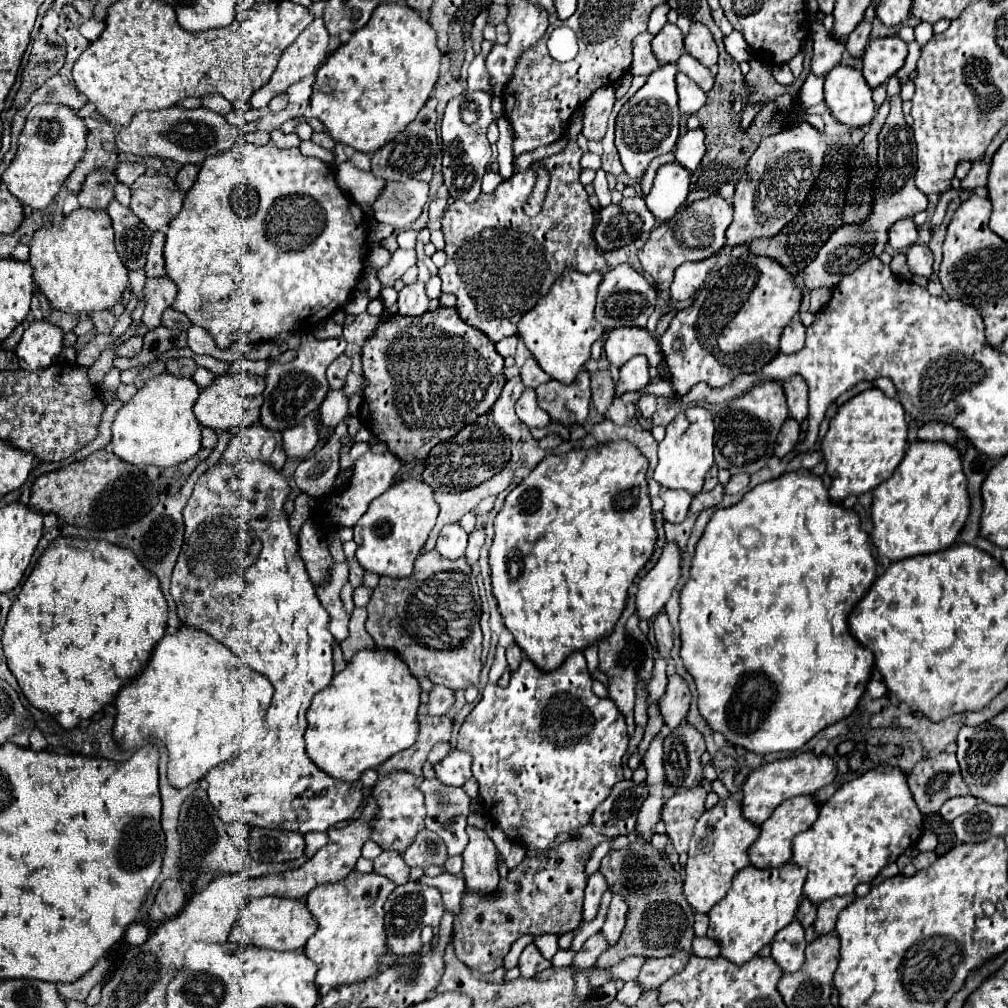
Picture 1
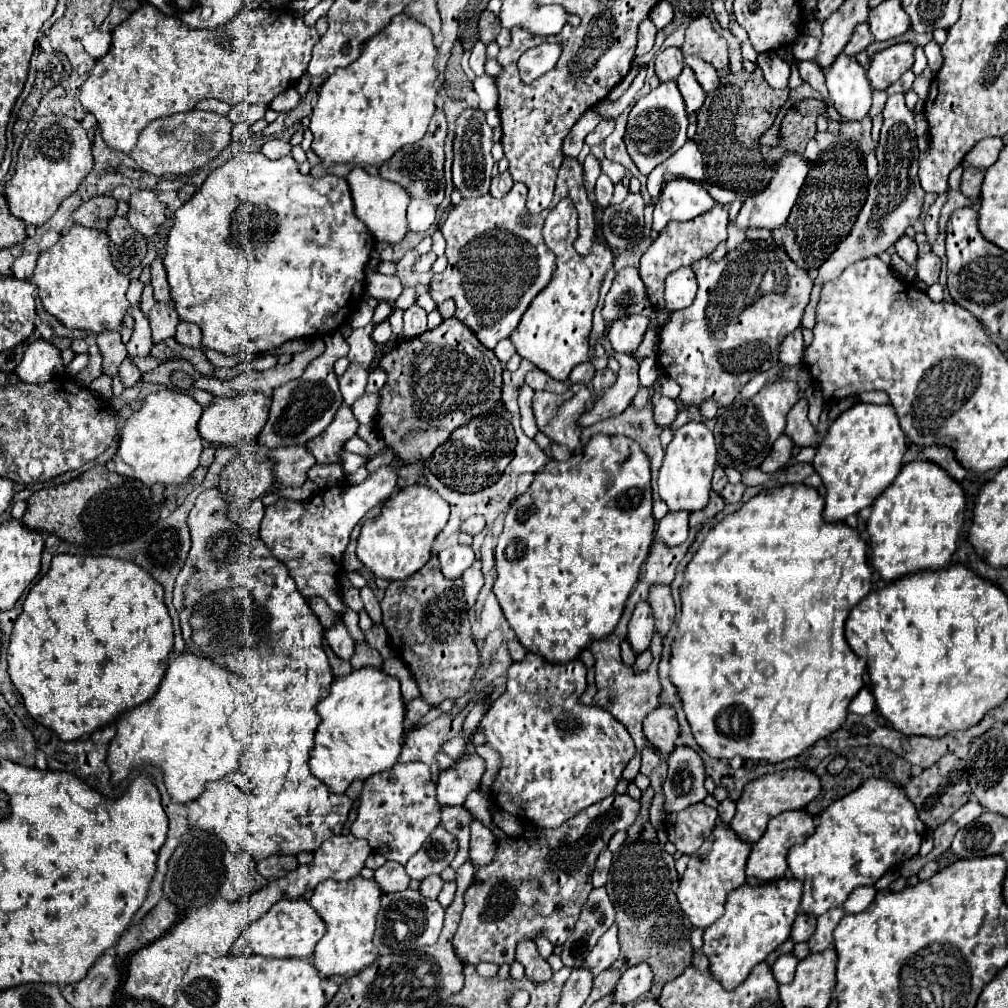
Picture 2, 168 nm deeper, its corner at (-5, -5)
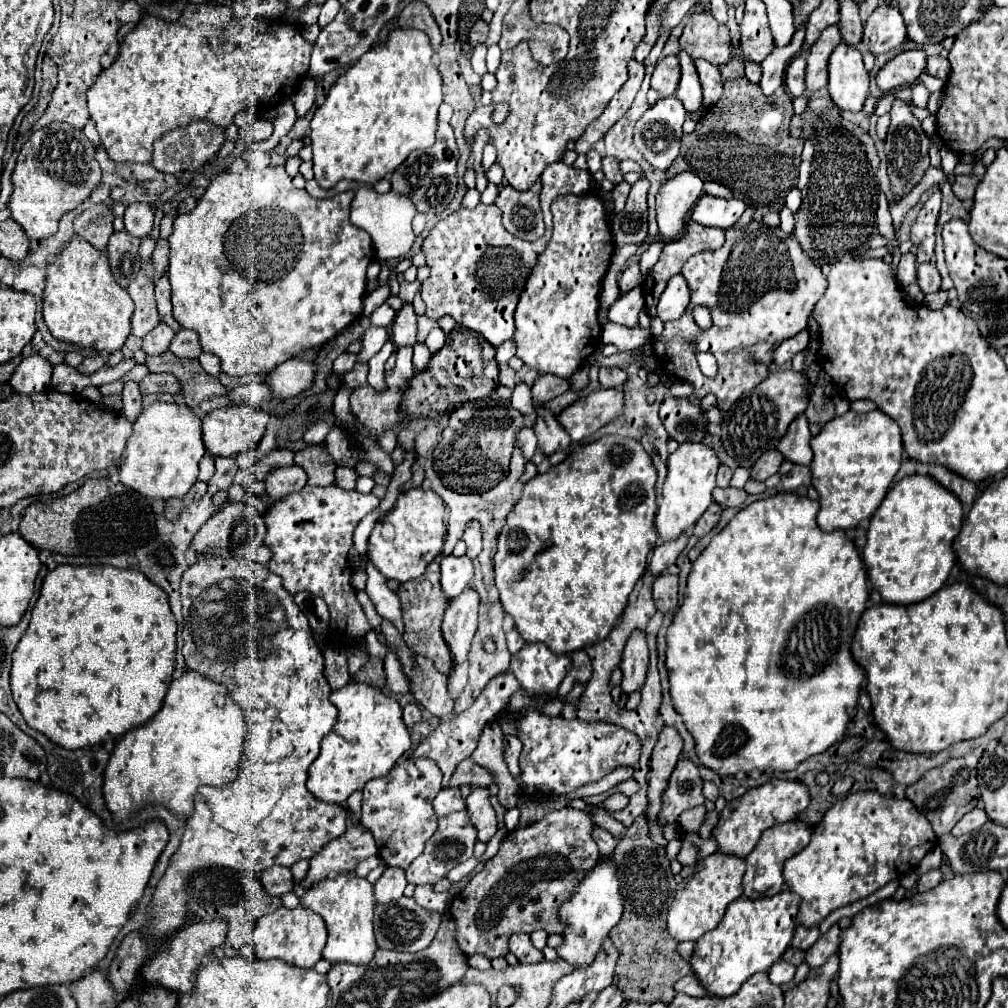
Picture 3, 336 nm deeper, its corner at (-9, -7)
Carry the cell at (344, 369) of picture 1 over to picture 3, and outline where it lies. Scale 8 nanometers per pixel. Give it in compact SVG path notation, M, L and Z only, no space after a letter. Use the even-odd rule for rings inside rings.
M344 352L344 354L340 354L340 356L334 360L334 372L336 372L338 376L342 376L344 372L352 370L354 362L356 362L356 356L350 354L350 352Z

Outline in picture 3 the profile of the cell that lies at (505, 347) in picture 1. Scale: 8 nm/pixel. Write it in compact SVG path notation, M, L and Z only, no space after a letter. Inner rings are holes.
M508 340L508 342L504 342L502 346L496 348L496 360L498 362L508 362L514 356L514 352L516 352L516 346L514 346L512 340Z

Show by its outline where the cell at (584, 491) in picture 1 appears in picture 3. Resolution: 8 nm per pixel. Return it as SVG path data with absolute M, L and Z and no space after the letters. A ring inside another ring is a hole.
M602 436L600 440L586 444L578 450L574 450L562 464L550 466L546 472L536 474L526 486L522 488L520 500L514 504L512 512L506 518L506 524L498 536L498 548L494 554L494 572L496 572L496 588L500 592L500 602L504 610L514 618L518 632L526 642L542 642L556 654L572 654L574 650L586 648L588 644L596 644L608 636L608 632L614 628L616 620L620 618L628 596L640 576L646 570L646 560L652 548L656 548L656 530L654 530L654 516L656 516L656 468L642 448L642 444L634 438L622 438L622 436Z

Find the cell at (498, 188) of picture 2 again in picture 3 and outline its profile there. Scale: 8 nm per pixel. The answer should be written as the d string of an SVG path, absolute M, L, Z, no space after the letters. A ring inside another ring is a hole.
M540 180L526 192L504 186L496 198L496 206L502 210L504 228L524 240L538 240L544 234L544 222L540 212Z

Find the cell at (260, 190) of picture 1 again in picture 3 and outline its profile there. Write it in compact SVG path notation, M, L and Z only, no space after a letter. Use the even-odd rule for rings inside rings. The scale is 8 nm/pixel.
M250 164L242 172L222 172L210 180L204 196L198 200L196 208L186 216L178 214L174 218L174 230L168 238L170 242L170 268L168 278L172 284L172 304L174 304L174 318L182 328L196 330L200 336L200 344L204 352L210 352L220 358L222 372L230 376L254 376L262 372L272 372L280 362L308 352L318 350L326 342L330 342L338 332L348 328L354 320L362 316L364 308L364 294L366 294L366 268L370 264L370 236L368 232L356 228L350 222L350 204L354 198L354 190L336 194L334 198L312 198L306 190L294 188L290 176L286 174L284 166L268 166L262 170L252 168ZM268 334L268 344L260 344L260 336Z

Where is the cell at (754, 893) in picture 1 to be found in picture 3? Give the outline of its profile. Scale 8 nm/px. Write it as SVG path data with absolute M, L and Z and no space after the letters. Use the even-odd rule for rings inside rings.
M784 890L770 898L738 898L734 900L724 920L708 934L704 934L690 956L692 974L712 996L732 996L740 990L740 986L756 972L766 972L780 956L786 952L792 940L792 932L796 928L800 896L792 890Z

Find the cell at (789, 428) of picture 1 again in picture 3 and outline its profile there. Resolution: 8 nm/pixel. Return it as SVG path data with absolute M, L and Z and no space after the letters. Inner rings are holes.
M778 450L764 452L764 456L760 456L760 460L756 460L754 466L750 468L750 478L752 478L752 480L760 480L760 482L764 482L766 478L770 478L772 474L778 472L782 460L784 460L784 458L780 456Z

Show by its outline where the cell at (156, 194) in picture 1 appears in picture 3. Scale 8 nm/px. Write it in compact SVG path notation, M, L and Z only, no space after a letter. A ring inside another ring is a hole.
M130 204L124 212L124 230L136 238L144 238L150 234L154 222L154 212L148 204Z

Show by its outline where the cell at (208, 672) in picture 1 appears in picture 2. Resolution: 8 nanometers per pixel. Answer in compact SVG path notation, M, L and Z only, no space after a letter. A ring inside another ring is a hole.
M178 654L160 682L158 692L116 720L116 736L110 742L108 766L112 782L124 780L130 770L152 764L164 772L164 782L174 802L196 800L206 782L220 780L238 768L254 716L252 688L228 668L208 658Z

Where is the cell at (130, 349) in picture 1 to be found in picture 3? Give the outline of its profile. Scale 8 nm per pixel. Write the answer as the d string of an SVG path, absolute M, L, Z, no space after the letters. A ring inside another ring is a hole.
M126 382L124 390L122 390L122 398L124 398L124 406L122 406L122 414L130 420L136 422L138 414L142 412L142 394L138 390L136 382Z

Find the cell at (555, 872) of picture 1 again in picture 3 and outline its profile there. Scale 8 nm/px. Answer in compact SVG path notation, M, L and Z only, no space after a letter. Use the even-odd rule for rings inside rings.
M562 808L562 810L548 812L542 820L538 820L538 822L534 822L534 824L528 824L528 826L524 826L524 828L516 828L514 832L508 832L506 838L504 838L502 844L500 844L498 854L496 854L490 862L484 864L482 872L476 872L476 874L472 876L472 880L466 884L466 888L464 888L464 890L452 900L452 904L450 904L450 916L452 916L452 920L456 922L456 942L458 942L460 950L462 950L464 954L484 954L484 956L488 956L488 958L492 960L492 958L498 958L498 956L506 956L506 954L508 954L508 936L510 936L510 934L516 934L516 932L526 932L526 934L530 934L530 932L534 932L534 930L546 930L548 934L558 934L558 932L562 932L562 930L564 930L564 924L558 922L558 908L560 908L560 904L562 904L566 898L570 898L572 888L576 888L578 882L584 880L586 872L596 864L596 860L598 860L598 856L600 856L598 846L596 846L596 842L594 842L592 836L590 836L592 826L594 826L594 822L590 820L590 814L588 814L588 812L576 810L576 808Z

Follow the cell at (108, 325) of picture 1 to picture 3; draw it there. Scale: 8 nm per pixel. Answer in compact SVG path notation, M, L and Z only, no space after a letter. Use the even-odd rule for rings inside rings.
M170 350L156 356L147 356L145 365L151 373L174 374L176 380L182 384L182 398L186 406L194 408L202 400L208 400L212 396L226 396L228 388L220 384L218 378L204 372L198 360L178 358Z

